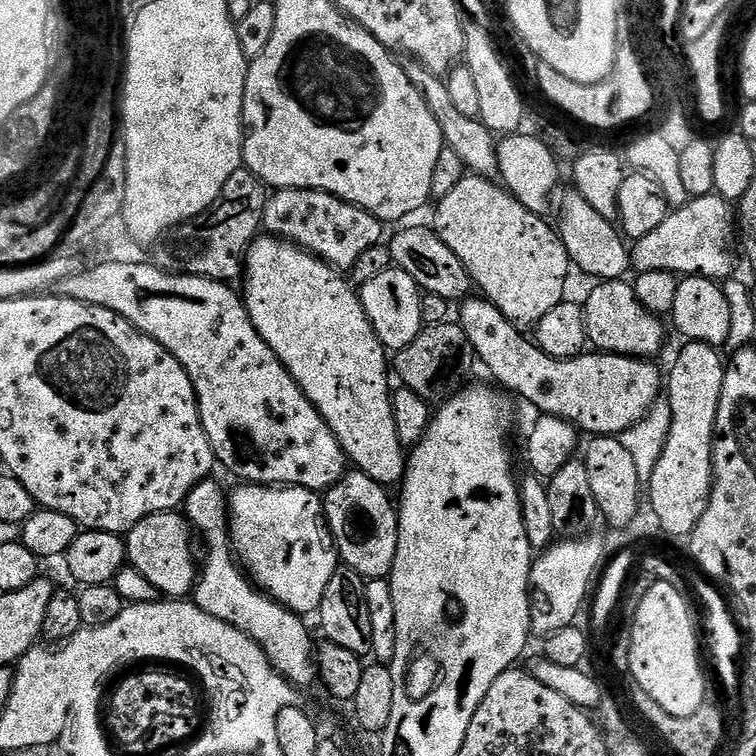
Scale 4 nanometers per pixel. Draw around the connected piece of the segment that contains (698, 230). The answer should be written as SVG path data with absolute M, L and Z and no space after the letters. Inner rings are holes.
M715 194L689 199L681 208L669 211L666 222L662 222L658 230L646 234L646 238L635 241L630 248L630 264L637 273L646 270L666 270L681 277L704 276L717 282L723 282L735 273L732 271L736 268L736 256L738 260L738 224L734 219L733 205Z

